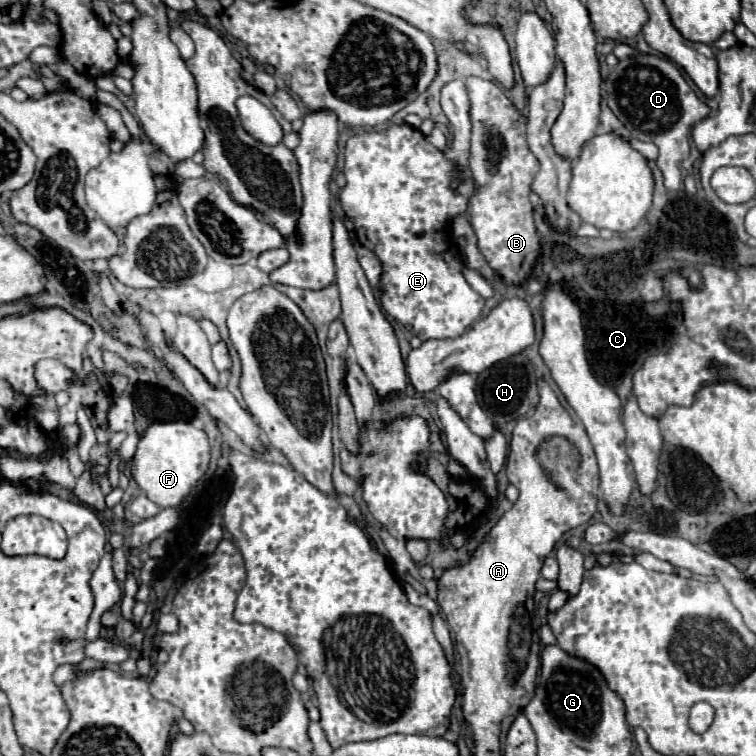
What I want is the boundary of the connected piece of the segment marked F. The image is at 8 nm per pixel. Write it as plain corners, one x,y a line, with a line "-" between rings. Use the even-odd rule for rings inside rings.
153,422
139,440
137,452
129,462
129,474
137,486
159,508
177,506
189,496
209,464
207,434
189,422

